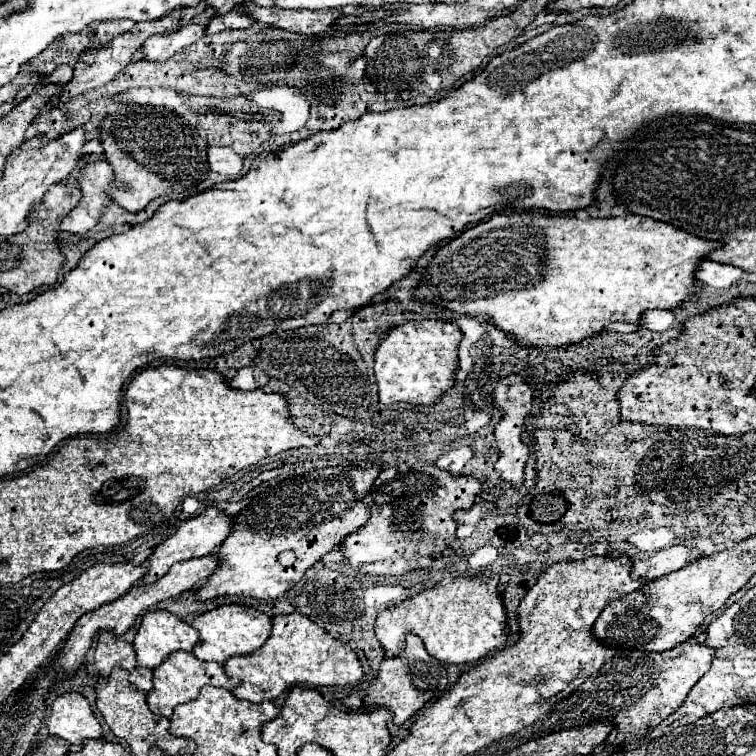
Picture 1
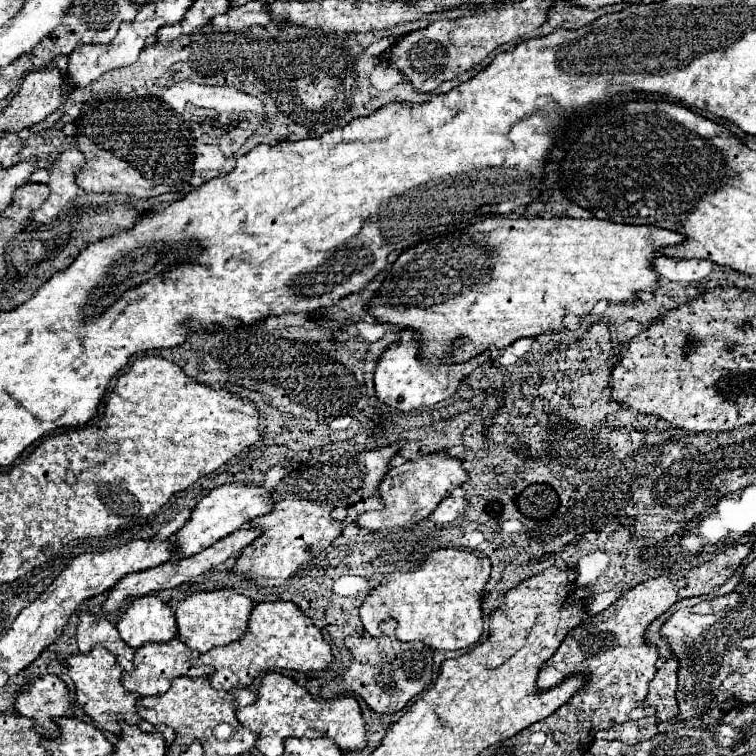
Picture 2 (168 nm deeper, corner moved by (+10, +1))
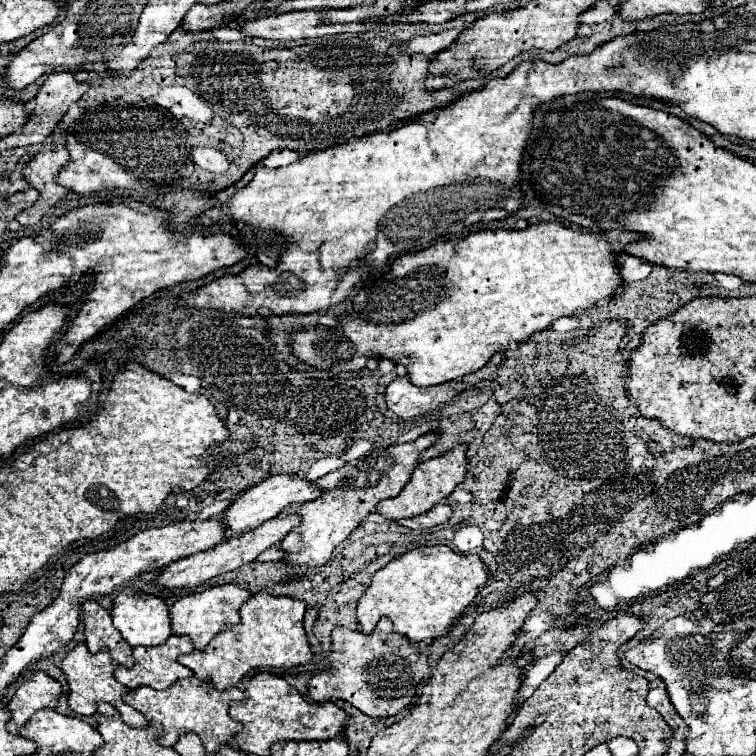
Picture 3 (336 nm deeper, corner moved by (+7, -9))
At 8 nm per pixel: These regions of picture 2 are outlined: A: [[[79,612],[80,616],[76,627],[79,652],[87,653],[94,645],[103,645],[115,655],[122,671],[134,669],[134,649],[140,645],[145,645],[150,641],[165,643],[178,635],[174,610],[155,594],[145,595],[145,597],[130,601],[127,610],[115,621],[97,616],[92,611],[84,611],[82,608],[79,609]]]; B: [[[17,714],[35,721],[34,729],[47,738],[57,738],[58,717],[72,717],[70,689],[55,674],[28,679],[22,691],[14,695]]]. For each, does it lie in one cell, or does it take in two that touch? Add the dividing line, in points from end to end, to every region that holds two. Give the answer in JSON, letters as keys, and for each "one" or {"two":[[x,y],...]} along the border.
{"A":{"two":[[115,621],[115,628],[118,633],[133,649]]},"B":"one"}

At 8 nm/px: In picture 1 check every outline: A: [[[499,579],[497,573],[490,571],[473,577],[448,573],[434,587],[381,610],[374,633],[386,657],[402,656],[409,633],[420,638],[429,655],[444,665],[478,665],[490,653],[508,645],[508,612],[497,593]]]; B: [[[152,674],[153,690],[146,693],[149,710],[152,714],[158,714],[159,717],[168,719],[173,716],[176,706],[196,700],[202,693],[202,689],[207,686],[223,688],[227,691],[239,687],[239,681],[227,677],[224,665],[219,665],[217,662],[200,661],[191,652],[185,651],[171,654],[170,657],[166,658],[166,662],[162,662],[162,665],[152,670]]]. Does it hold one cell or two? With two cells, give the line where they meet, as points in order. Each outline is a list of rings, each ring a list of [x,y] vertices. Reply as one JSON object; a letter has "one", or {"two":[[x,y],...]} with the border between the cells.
{"A":"one","B":"one"}

